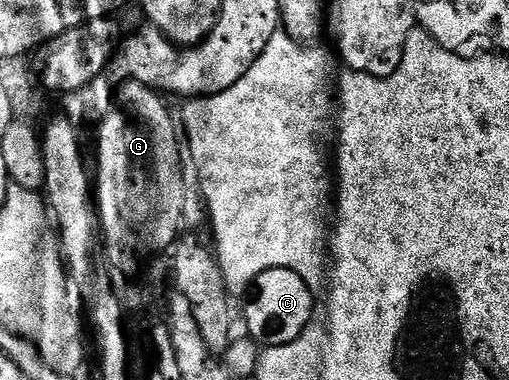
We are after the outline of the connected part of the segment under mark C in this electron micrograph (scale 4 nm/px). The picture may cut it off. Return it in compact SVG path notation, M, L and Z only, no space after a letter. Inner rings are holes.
M268 269L255 282L257 296L245 307L248 338L256 340L262 348L287 345L308 329L315 314L315 298L307 282L291 269Z

